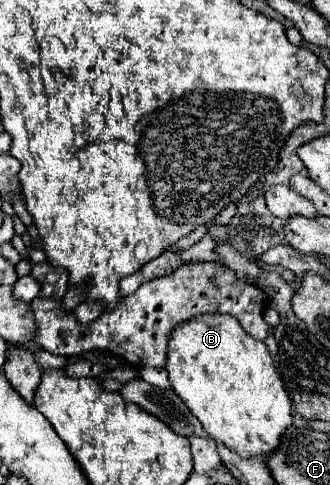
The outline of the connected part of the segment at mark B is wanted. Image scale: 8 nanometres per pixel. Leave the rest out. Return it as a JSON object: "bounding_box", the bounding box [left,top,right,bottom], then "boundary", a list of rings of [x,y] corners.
{"bounding_box":[165,314,293,458],"boundary":[[[203,314],[175,328],[169,338],[165,370],[169,372],[173,390],[181,396],[185,406],[199,418],[205,432],[215,442],[221,442],[227,448],[235,450],[241,458],[271,456],[271,452],[275,452],[275,448],[279,448],[281,444],[281,434],[293,422],[293,402],[283,388],[283,382],[273,366],[267,346],[261,340],[255,340],[247,332],[243,332],[239,322],[231,316]]]}

